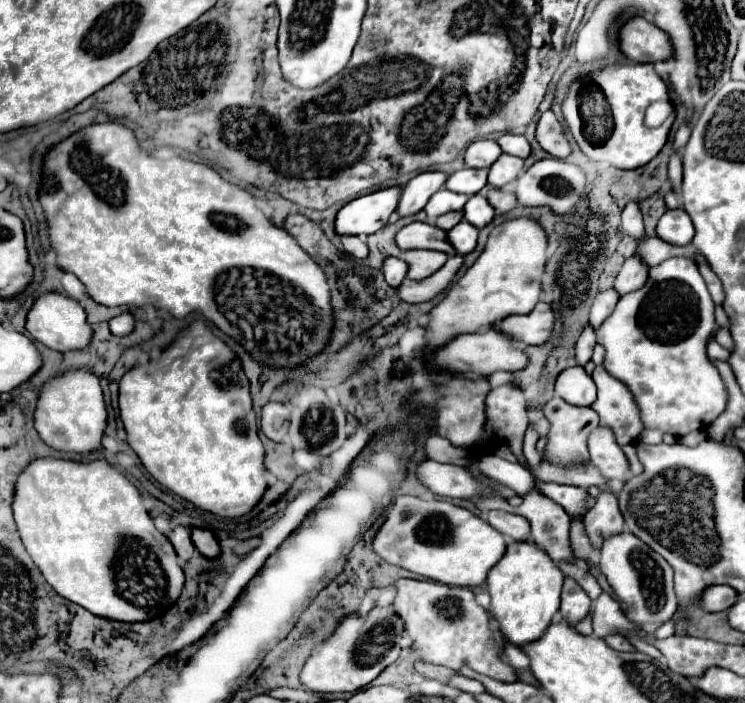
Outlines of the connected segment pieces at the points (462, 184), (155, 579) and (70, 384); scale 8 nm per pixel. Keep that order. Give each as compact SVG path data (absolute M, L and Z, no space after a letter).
M463 168L451 174L445 182L445 188L449 188L451 192L459 192L467 196L481 192L485 186L487 186L487 170L475 170L475 168Z
M41 458L31 462L15 484L13 510L21 540L51 588L99 618L117 622L147 622L159 618L179 600L185 588L185 576L177 564L177 554L161 546L165 536L155 528L143 508L139 492L119 470L103 460L83 464Z
M73 370L51 378L39 396L35 410L35 430L41 440L59 452L85 458L103 448L103 432L107 430L107 410L99 380L89 370Z

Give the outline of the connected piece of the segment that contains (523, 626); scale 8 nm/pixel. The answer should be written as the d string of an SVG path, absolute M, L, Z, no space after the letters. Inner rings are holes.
M511 542L507 546L503 560L499 560L487 576L487 590L491 596L489 614L497 620L499 632L507 644L525 646L547 632L553 614L559 610L563 580L563 572L551 562L545 550L529 542Z

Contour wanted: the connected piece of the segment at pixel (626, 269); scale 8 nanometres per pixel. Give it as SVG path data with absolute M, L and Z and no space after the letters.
M637 256L627 258L621 272L615 278L615 292L619 296L625 296L627 292L635 292L643 288L643 284L647 282L647 272L649 268L645 268L645 264L639 262Z

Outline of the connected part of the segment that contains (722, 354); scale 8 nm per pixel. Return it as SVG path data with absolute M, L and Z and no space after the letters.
M711 340L707 344L707 356L713 358L713 360L727 360L729 358L729 352L727 352L727 348L723 348L721 344L717 344L715 340Z

